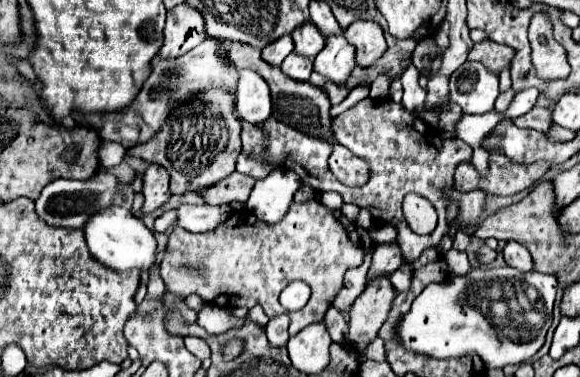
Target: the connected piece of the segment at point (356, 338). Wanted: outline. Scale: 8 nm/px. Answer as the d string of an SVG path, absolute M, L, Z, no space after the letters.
M375 277L361 297L357 297L349 311L349 341L357 351L363 351L377 337L389 317L395 295L397 291L391 285L391 277Z

